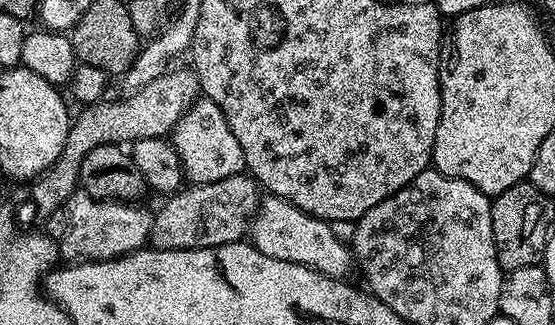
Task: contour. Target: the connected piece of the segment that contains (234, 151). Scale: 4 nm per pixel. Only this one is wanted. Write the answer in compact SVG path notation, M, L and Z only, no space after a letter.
M200 96L196 99L190 107L185 111L185 115L181 115L181 119L176 121L174 129L169 134L169 140L173 152L179 156L181 163L183 164L183 171L188 182L200 185L201 183L217 183L217 179L229 179L229 175L237 175L238 173L244 172L247 168L245 163L245 151L241 151L241 143L237 143L237 135L233 135L233 130L229 127L229 123L225 120L225 115L221 111L221 107L217 103L213 103L205 96Z

